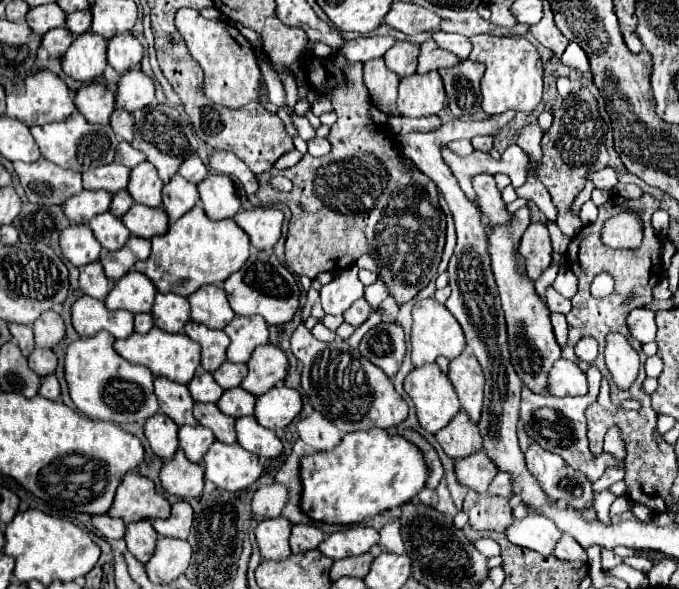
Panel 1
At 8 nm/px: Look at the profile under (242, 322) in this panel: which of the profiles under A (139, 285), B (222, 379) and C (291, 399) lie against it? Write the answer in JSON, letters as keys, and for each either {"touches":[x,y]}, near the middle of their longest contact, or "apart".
{"A":"apart","B":{"touches":[235,362]},"C":"apart"}

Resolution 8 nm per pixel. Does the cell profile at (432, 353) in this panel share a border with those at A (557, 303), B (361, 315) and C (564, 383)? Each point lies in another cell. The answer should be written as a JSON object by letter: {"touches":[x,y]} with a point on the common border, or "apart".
{"A":"apart","B":"apart","C":"apart"}

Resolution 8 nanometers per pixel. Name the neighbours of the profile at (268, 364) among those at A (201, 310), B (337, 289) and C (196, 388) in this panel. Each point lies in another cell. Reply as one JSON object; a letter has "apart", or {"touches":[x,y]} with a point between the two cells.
{"A":"apart","B":"apart","C":"apart"}

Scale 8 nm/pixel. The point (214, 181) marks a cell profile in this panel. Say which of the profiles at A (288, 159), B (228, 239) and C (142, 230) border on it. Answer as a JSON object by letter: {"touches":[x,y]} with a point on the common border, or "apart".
{"A":"apart","B":{"touches":[210,218]},"C":"apart"}

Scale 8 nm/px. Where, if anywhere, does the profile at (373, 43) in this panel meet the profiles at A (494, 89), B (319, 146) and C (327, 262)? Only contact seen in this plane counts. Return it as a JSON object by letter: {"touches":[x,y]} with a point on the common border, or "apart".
{"A":"apart","B":"apart","C":{"touches":[346,62]}}

